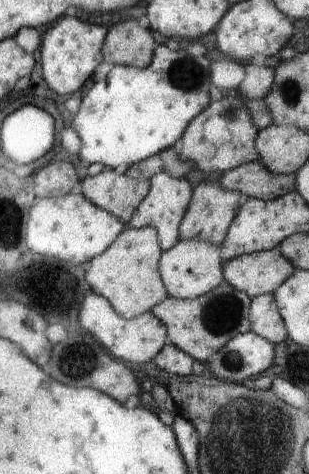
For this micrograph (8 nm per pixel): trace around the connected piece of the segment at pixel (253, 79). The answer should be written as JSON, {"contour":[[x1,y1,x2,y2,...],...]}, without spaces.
{"contour":[[260,61,244,67,245,78,237,92,249,100,264,100,274,81,274,68,264,66]]}

